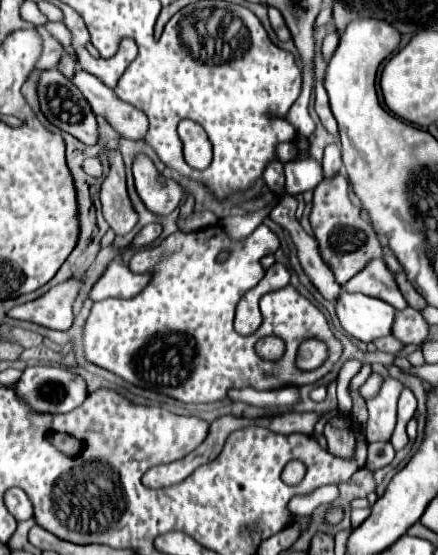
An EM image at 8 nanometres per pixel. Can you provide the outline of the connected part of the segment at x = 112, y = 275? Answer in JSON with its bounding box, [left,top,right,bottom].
[91,256,149,300]

